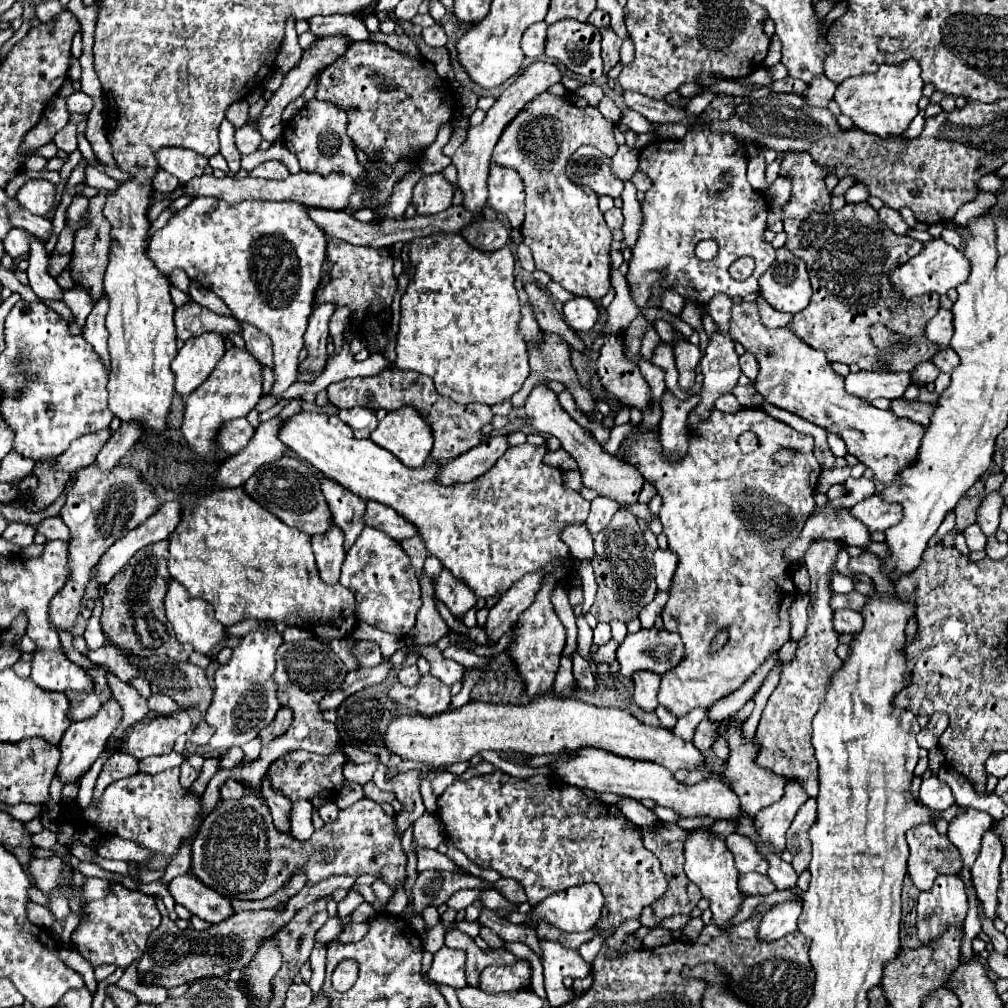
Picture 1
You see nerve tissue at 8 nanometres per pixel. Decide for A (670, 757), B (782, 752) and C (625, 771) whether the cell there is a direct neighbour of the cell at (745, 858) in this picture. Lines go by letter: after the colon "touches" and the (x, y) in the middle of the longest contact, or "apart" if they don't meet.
A: apart
B: apart
C: touches (755, 849)

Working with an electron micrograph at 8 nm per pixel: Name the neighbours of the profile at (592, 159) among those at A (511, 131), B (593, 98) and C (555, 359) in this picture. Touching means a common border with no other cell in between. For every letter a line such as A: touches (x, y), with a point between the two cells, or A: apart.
A: touches (567, 164)
B: apart
C: apart

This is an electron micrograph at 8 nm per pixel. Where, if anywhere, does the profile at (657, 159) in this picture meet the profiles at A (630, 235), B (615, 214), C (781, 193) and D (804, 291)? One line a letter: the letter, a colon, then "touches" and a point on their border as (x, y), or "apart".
A: touches (641, 225)
B: apart
C: touches (767, 198)
D: touches (765, 270)

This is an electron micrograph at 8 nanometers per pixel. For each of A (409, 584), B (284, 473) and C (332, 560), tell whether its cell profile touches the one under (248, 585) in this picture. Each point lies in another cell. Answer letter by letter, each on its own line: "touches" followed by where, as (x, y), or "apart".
A: touches (355, 599)
B: touches (273, 513)
C: touches (317, 566)

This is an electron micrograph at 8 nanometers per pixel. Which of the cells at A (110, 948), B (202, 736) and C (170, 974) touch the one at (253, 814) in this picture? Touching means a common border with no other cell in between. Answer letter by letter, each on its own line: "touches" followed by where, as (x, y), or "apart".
A: apart
B: apart
C: touches (329, 877)

